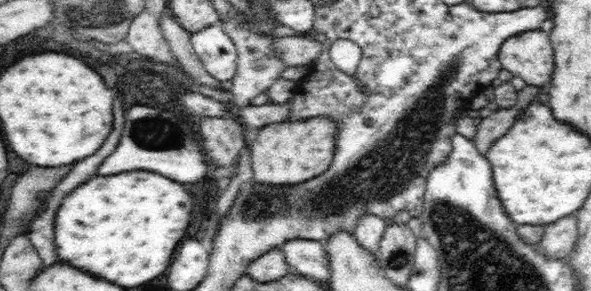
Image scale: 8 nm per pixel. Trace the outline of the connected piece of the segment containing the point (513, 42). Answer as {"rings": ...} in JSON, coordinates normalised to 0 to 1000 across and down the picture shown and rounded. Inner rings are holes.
{"rings":[[[912,100],[870,120],[851,141],[843,206],[870,265],[920,306],[934,278],[939,230],[931,117]]]}

